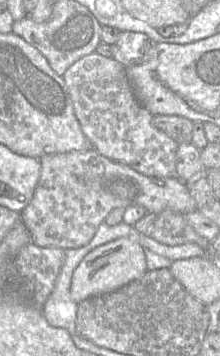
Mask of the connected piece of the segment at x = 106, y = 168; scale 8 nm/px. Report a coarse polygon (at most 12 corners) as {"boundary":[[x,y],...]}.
{"boundary":[[94,149],[45,155],[31,242],[80,248],[115,208],[196,211],[186,183]]}

